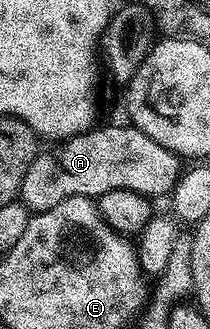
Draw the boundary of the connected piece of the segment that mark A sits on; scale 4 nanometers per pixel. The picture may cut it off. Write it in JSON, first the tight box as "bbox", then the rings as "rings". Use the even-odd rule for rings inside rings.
{"bbox":[20,123,183,213],"rings":[[[132,123],[124,124],[98,124],[88,133],[67,137],[54,144],[46,153],[45,150],[38,152],[31,167],[27,167],[20,200],[33,213],[42,213],[68,197],[96,199],[116,189],[150,199],[169,195],[183,172],[182,158],[155,143],[155,139],[139,131]]]}

